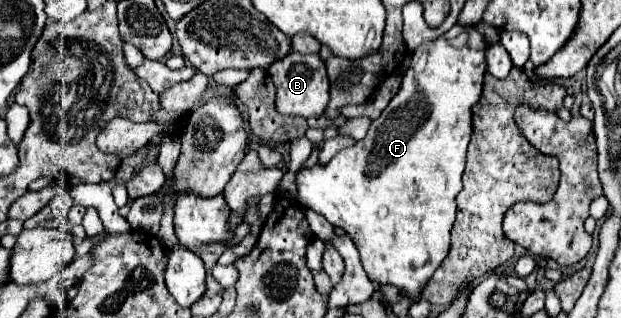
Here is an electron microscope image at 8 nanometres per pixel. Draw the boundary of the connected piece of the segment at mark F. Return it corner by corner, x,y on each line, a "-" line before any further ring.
454,25
448,33
436,37
436,39
424,41
412,55
412,61
410,61
408,71
404,73
400,91
388,103
388,107
382,111
382,115
372,121
368,135
362,141
358,141
354,147
342,149
340,153
336,153
326,165
314,165
310,169
300,167
296,171
296,187
298,187
300,205
324,215
334,227
342,227
348,235
352,235
352,239
354,239
354,243
360,251
362,267
366,269
366,273
370,275
372,281
376,281
378,285
392,283
392,285
400,287
404,291
404,295
412,297
414,301
418,301
420,291
424,289
424,285
428,283
428,279
438,269
440,261
446,257
446,253
450,249
450,229
452,229
454,215
456,215
456,201
454,199
462,189
462,171
464,171
464,165
466,165
466,147
468,147
470,137
472,137
472,107
480,101
480,95
482,95
482,81
484,81
484,75
486,75
486,51
488,51
486,37
478,31
476,25
468,25
468,27

